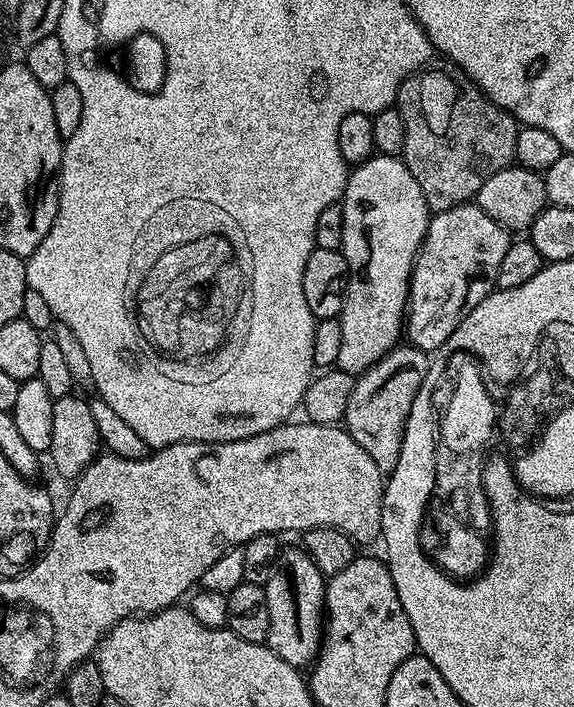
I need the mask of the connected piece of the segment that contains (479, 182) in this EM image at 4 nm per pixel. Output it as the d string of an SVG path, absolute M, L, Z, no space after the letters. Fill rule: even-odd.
M429 62L417 72L409 74L398 90L394 105L400 112L402 126L406 130L403 162L410 174L414 174L414 182L418 182L418 190L422 190L422 198L426 198L433 213L475 201L486 178L490 178L490 174L498 174L498 170L509 167L515 161L520 133L518 121L498 107L460 67L451 62L436 63Z

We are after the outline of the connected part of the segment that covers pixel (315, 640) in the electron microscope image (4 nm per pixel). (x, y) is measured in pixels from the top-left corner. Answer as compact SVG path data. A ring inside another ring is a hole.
M285 547L280 554L280 563L277 564L274 574L263 585L266 594L266 606L270 606L270 634L267 638L267 645L286 662L290 662L293 668L303 669L315 661L316 653L320 650L322 639L322 621L325 619L324 611L324 590L326 577L314 566L311 558L304 553L303 547Z

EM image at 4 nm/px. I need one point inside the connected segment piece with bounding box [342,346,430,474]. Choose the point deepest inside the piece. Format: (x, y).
(380, 403)

